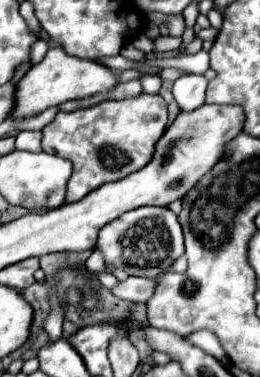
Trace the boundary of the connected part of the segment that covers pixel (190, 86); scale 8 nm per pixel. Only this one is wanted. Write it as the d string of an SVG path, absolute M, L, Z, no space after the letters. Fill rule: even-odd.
M198 74L182 76L174 82L174 100L178 102L182 112L192 112L198 106L204 104L204 92L206 92L208 80Z

